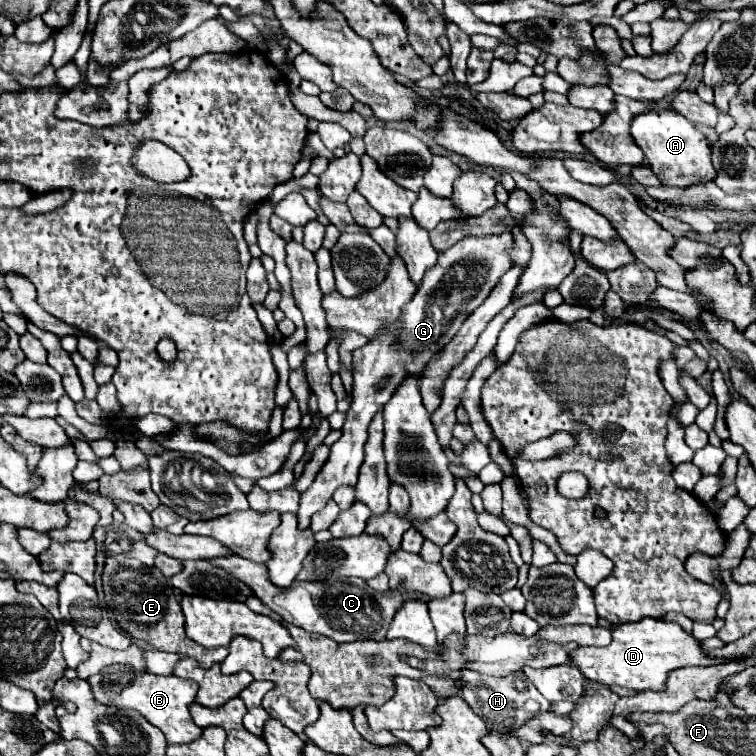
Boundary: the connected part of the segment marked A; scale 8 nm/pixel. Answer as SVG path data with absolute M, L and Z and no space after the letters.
M654 108L632 120L630 128L636 144L642 148L648 166L664 186L692 186L714 180L716 170L710 160L710 146L704 134L672 108Z

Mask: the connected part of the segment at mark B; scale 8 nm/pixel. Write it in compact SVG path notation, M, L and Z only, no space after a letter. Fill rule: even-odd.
M128 664L114 666L114 674L116 672L118 672L118 694L124 694L122 706L138 710L150 724L160 728L164 732L168 744L186 744L186 742L192 742L202 736L202 730L194 724L194 720L188 712L188 704L194 702L194 698L196 698L198 684L194 684L192 680L182 680L174 674L172 676L158 676L158 674L148 674L148 672L136 674L138 670L128 668ZM132 678L136 680L136 682L132 682L132 686L136 686L136 688L132 688L132 694L128 694Z

